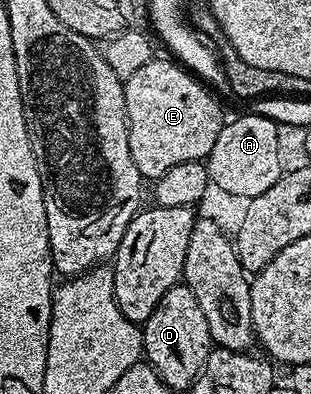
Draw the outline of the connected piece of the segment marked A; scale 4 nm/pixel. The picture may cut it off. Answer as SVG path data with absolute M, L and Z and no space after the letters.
M254 113L239 114L232 122L224 123L204 163L211 186L232 197L240 197L242 201L253 199L270 189L283 175L278 162L278 129L277 122Z

